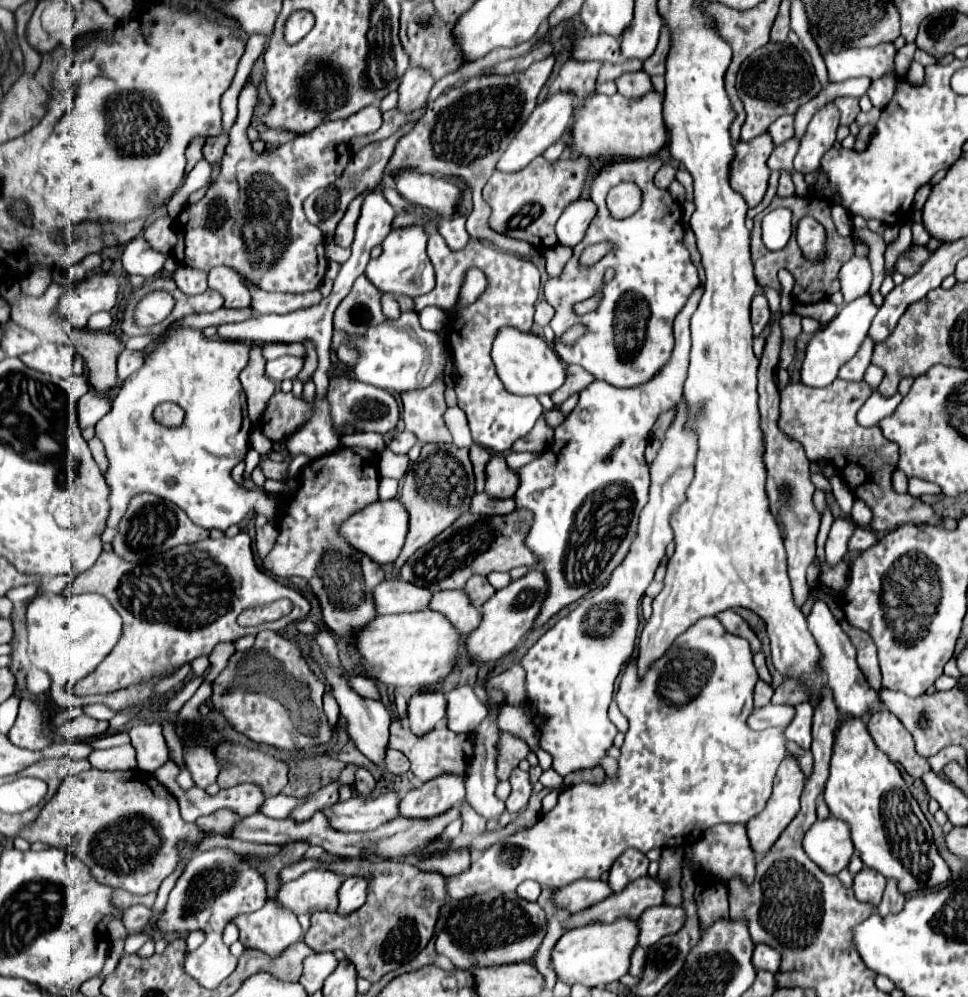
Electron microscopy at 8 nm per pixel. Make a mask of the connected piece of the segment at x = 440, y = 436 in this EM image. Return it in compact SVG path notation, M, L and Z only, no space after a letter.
M438 381L426 389L402 393L406 429L416 433L422 445L452 443L452 435L442 421L442 415L446 411L444 389L446 385Z

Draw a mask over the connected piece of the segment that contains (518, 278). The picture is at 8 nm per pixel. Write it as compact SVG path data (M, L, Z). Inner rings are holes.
M430 233L428 237L428 257L436 271L436 287L426 295L414 297L414 309L422 311L424 307L434 305L452 315L446 325L446 345L458 371L458 383L454 387L458 407L468 417L474 443L484 445L494 453L506 453L516 439L524 437L534 427L544 409L536 397L514 397L512 393L506 393L496 375L490 349L502 327L516 327L522 333L532 333L534 303L540 293L540 271L534 263L512 253L496 251L496 247L486 245L484 241L470 239L464 249L452 251L438 233ZM472 267L484 271L486 289L472 305L458 307L460 287L466 271Z

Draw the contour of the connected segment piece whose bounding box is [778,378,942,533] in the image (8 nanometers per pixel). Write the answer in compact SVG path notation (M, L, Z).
M837 378L822 389L790 383L782 389L778 427L788 437L798 439L804 445L806 457L810 461L834 465L852 495L870 507L870 529L874 533L886 533L908 523L940 527L942 519L934 513L932 505L926 505L908 493L900 495L892 489L892 473L898 463L898 445L890 443L890 439L882 435L880 427L862 429L862 425L858 425L856 414L871 394L871 388L864 381L851 382L845 386L845 381L838 383Z

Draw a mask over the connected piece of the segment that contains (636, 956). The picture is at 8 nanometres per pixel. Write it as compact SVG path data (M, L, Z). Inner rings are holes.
M636 947L634 951L632 951L632 957L630 957L630 975L634 975L634 977L638 977L640 973L642 973L642 963L644 963L644 957L646 957L646 951L644 951L644 947Z

